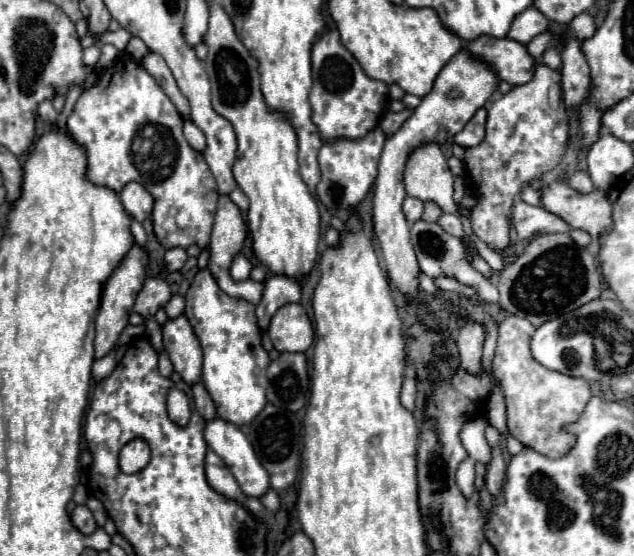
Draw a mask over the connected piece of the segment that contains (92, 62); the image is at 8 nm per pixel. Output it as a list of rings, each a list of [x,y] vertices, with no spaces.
[[[97,44],[85,48],[83,51],[83,61],[87,67],[94,68],[100,57],[100,48]]]

